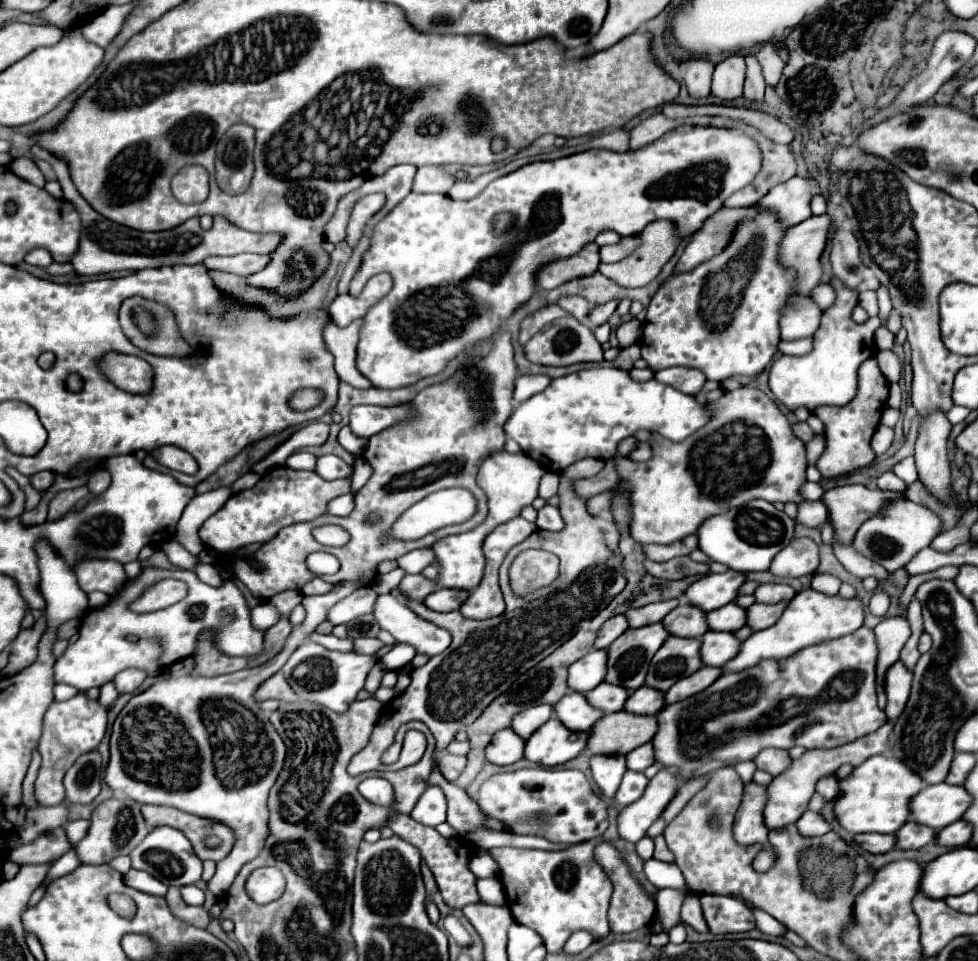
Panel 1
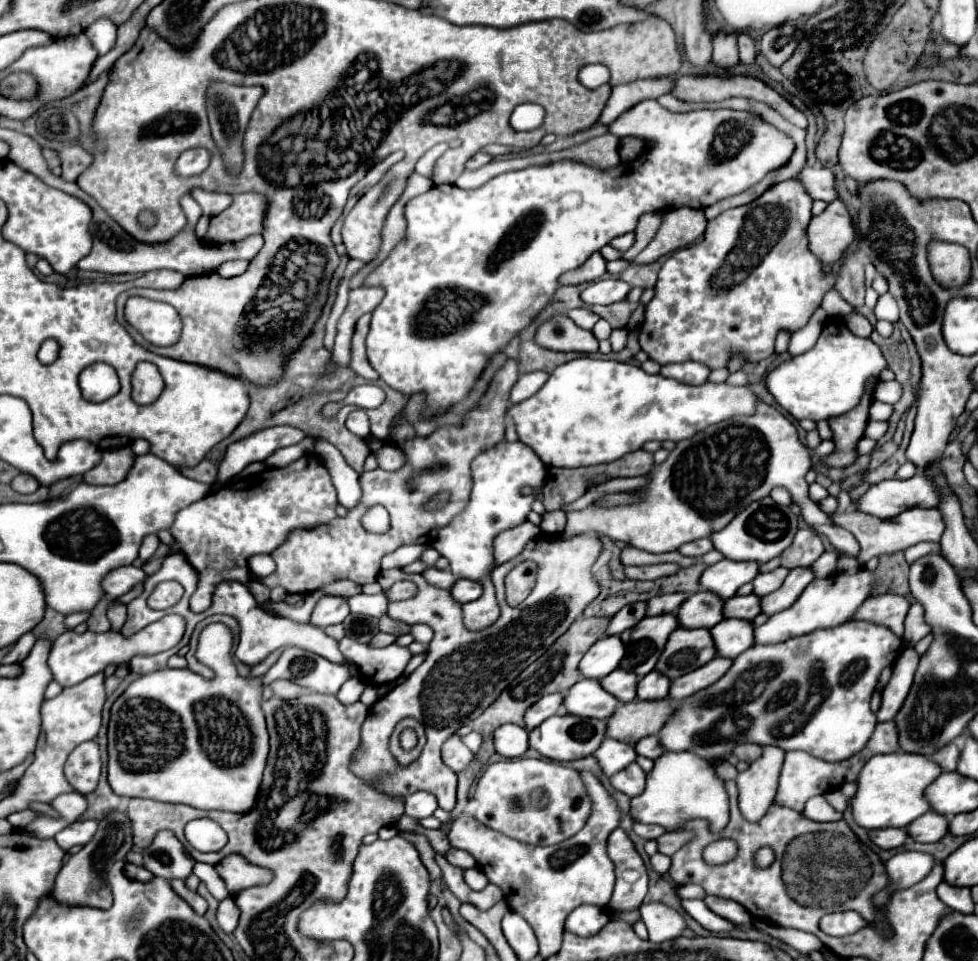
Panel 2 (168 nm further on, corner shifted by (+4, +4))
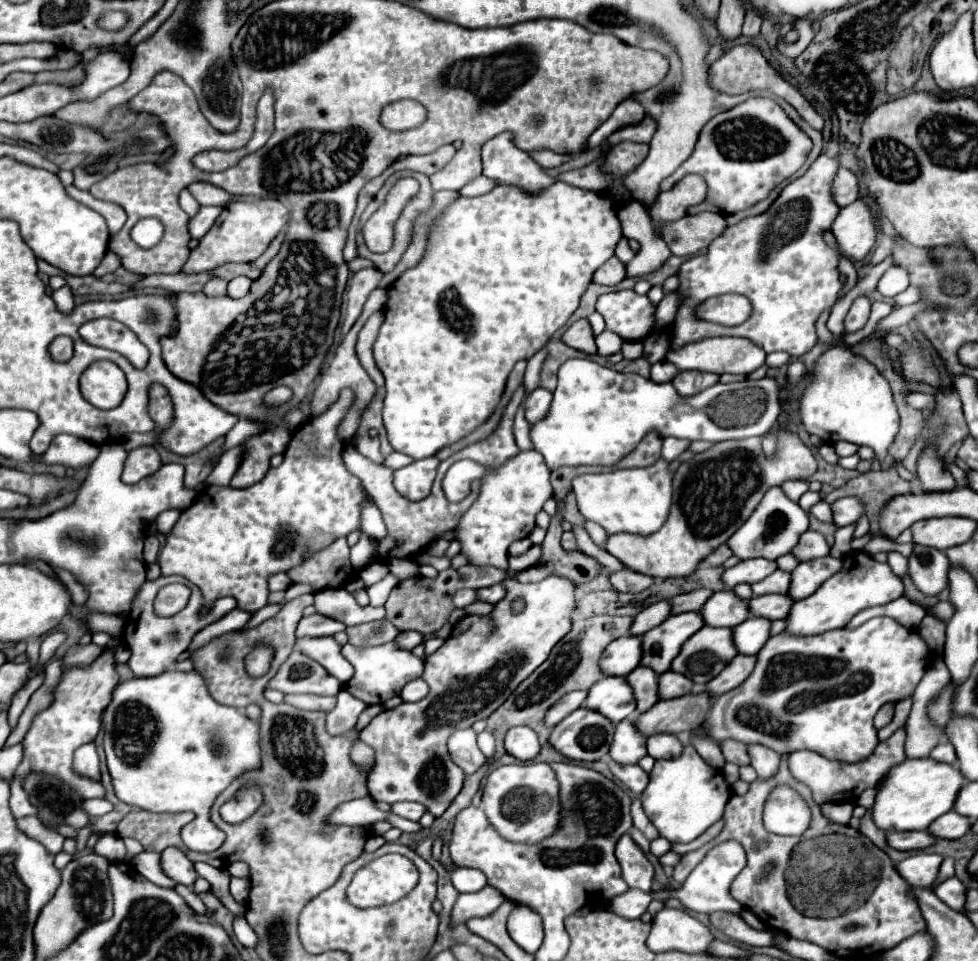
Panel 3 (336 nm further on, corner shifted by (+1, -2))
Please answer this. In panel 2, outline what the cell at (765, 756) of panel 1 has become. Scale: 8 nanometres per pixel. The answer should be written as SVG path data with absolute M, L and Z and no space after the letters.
M739 744L733 754L739 758L739 760L745 760L745 762L755 762L755 758L759 758L759 754L763 752L763 748L759 744Z

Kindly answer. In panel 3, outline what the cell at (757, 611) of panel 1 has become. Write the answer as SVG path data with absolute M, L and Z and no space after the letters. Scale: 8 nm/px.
M832 556L800 562L792 572L792 584L788 590L790 596L794 600L802 600L814 594L814 590L818 590L818 586L824 580L828 580L832 574L836 574L840 568L842 568L842 560Z

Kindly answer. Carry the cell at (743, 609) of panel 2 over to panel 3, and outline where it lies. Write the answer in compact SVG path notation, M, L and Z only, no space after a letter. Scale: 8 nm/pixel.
M766 594L766 596L754 596L750 600L750 612L754 616L764 616L770 620L786 618L790 614L794 600L790 594Z

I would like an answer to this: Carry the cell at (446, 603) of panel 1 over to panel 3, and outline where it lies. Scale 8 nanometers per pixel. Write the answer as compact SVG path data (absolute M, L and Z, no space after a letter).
M494 584L494 586L490 586L490 588L480 588L480 590L478 590L478 600L490 602L490 604L500 602L504 596L506 596L504 584Z

